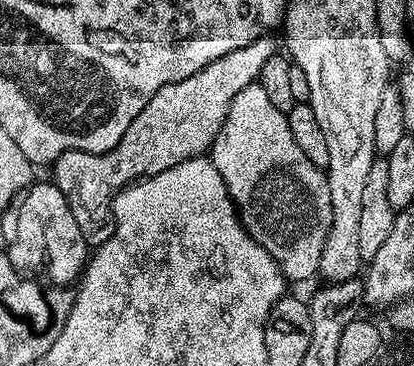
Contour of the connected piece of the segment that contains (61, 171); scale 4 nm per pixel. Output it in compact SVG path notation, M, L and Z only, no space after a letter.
M263 36L228 56L218 58L200 72L179 82L164 84L144 104L140 116L128 124L128 132L111 150L89 154L83 150L65 150L52 163L52 181L68 200L76 224L91 247L110 239L112 203L119 190L152 174L159 174L189 158L201 158L213 146L226 119L230 101L240 88L258 82L258 74L268 58L279 53L273 37Z

